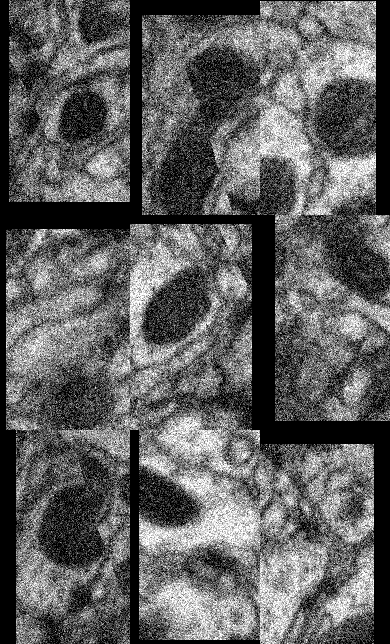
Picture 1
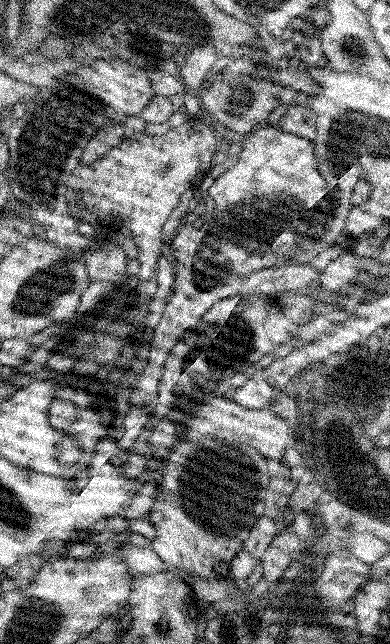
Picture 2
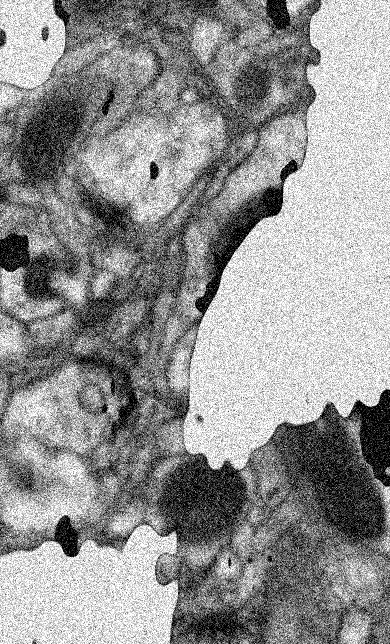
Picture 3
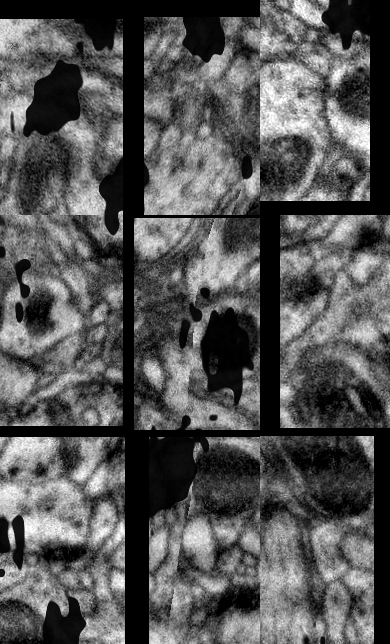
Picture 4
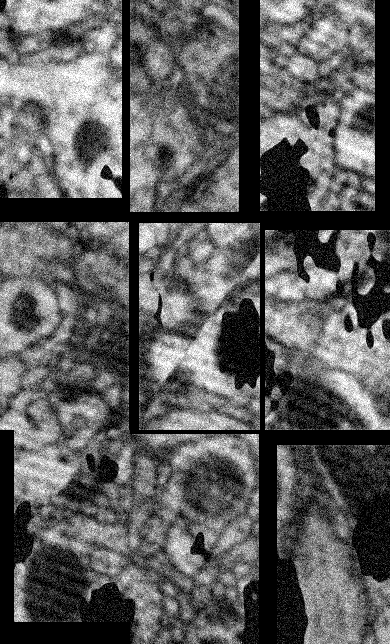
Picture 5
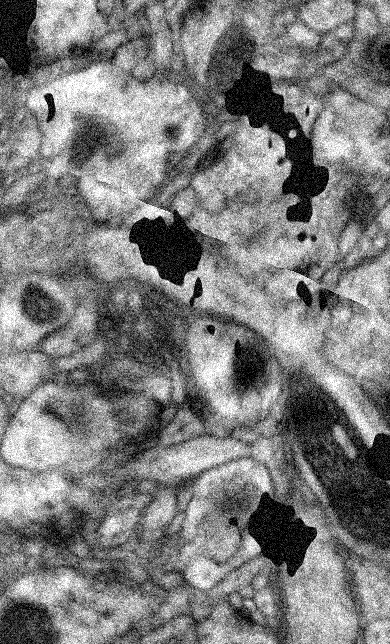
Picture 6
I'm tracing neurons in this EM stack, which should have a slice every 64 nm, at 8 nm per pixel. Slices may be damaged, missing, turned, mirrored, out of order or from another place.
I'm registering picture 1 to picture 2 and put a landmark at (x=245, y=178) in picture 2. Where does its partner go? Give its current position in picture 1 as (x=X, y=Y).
(x=358, y=594)

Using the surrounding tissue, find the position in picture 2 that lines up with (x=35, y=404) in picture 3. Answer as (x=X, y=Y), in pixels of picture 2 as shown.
(x=2, y=422)

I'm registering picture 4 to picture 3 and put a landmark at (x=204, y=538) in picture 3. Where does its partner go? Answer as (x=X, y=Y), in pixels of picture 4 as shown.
(x=229, y=518)

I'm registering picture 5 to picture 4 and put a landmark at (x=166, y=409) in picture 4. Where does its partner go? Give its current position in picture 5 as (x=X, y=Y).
(x=182, y=387)

